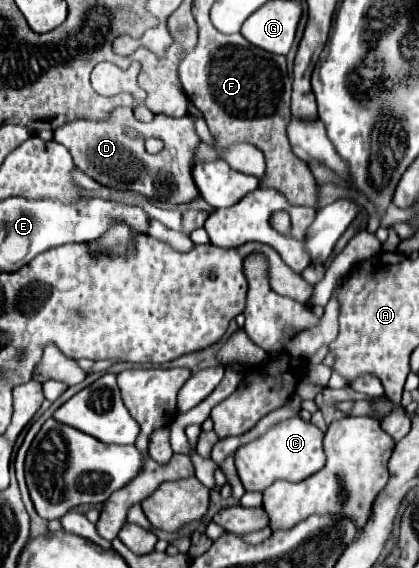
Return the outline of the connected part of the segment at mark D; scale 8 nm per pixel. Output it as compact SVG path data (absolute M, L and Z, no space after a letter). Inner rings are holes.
M117 107L107 121L89 121L89 119L75 119L73 123L65 123L61 129L53 131L53 139L69 149L73 155L73 163L77 169L87 173L91 179L105 187L113 189L131 189L163 203L189 203L193 201L199 191L191 179L193 167L193 151L199 143L195 133L193 119L185 117L167 117L155 115L153 121L141 123L135 121L133 111L129 107ZM125 127L133 127L141 137L133 139L125 133ZM147 137L157 137L165 143L163 151L151 155L145 151Z

